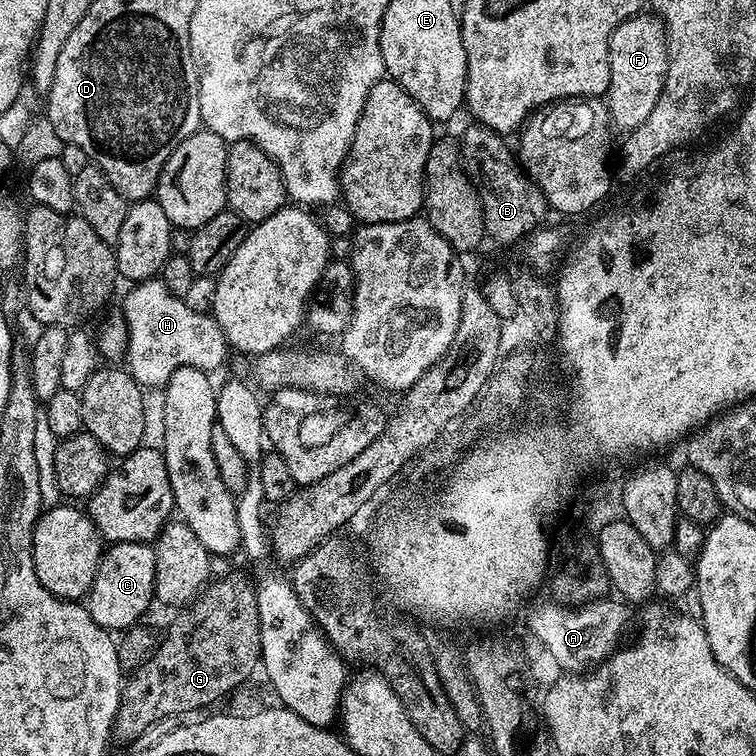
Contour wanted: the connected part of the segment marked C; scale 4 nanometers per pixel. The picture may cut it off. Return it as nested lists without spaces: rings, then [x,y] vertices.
[[[122,542],[108,544],[103,549],[100,565],[94,574],[92,589],[86,597],[86,607],[90,618],[98,622],[100,628],[127,630],[139,625],[144,611],[154,604],[155,590],[155,550],[148,542]]]

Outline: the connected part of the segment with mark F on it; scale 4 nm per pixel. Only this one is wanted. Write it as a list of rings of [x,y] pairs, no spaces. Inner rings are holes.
[[[648,10],[631,16],[629,20],[623,20],[614,30],[614,34],[610,34],[608,61],[608,118],[613,129],[621,128],[621,133],[627,134],[642,126],[646,118],[650,118],[650,110],[654,110],[654,105],[662,94],[668,69],[668,30],[664,27],[663,20]]]

